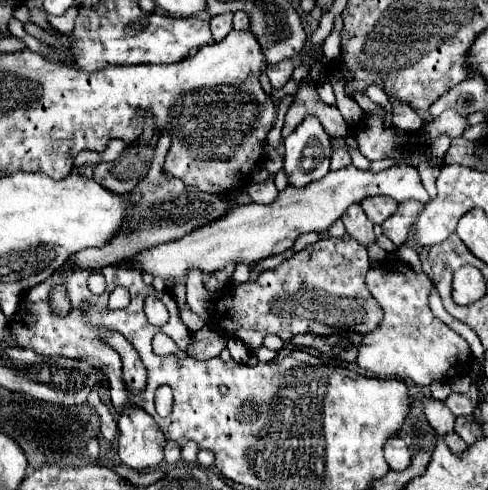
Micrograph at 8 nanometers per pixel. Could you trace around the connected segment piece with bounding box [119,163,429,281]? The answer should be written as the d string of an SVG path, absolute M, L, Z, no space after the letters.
M401 163L379 173L361 171L349 165L337 171L329 171L323 179L311 181L305 187L289 185L269 205L259 205L259 203L235 205L223 217L215 219L213 223L205 227L191 231L187 237L145 249L137 253L137 257L129 259L127 263L121 263L119 267L127 265L133 269L139 269L141 273L159 277L163 281L177 281L177 279L185 279L191 269L199 269L203 273L215 273L223 269L225 265L229 265L229 261L251 265L259 259L291 249L293 241L301 233L309 233L309 231L321 233L329 229L329 225L337 221L349 205L359 203L361 199L367 199L367 197L375 197L375 195L393 197L397 203L403 203L409 199L415 199L421 203L429 201L429 193L425 191L419 171L413 165Z

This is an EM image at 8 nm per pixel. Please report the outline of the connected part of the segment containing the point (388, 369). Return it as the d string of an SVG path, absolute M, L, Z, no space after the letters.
M389 259L377 269L369 269L367 287L383 309L383 321L359 345L357 365L361 369L377 377L407 379L419 387L449 381L453 375L469 369L467 359L459 359L459 355L471 355L469 343L429 309L433 283L425 273L417 273L407 265L393 265L393 259Z

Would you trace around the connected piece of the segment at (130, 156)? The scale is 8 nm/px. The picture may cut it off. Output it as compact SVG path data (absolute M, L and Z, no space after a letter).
M141 139L125 145L123 153L115 161L101 161L95 165L93 179L113 193L131 191L149 171L155 147L151 143L141 143Z

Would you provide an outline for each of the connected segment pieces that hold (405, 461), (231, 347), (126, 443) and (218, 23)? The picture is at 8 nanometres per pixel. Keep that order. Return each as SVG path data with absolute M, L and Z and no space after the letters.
M391 435L391 437L385 441L383 453L385 453L385 459L387 459L389 467L395 469L395 471L403 471L403 469L411 463L409 447L407 447L407 443L403 441L401 435Z
M229 337L227 341L227 349L233 360L239 363L247 363L249 360L249 349L241 343L241 341L234 337Z
M125 405L119 419L119 457L133 469L157 467L163 461L165 437L155 419L137 405Z
M221 13L209 19L211 23L211 33L215 41L221 41L231 29L233 29L233 13Z

